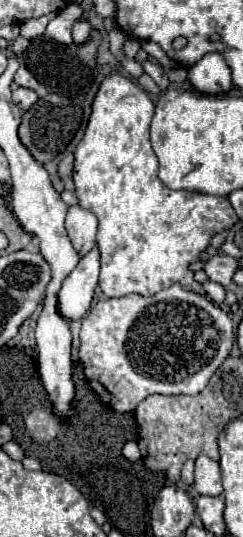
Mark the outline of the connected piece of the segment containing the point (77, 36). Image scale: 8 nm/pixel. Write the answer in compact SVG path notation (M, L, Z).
M81 21L81 23L75 23L75 25L73 25L73 41L75 41L75 43L87 41L89 33L91 33L91 25L89 25L87 21Z

